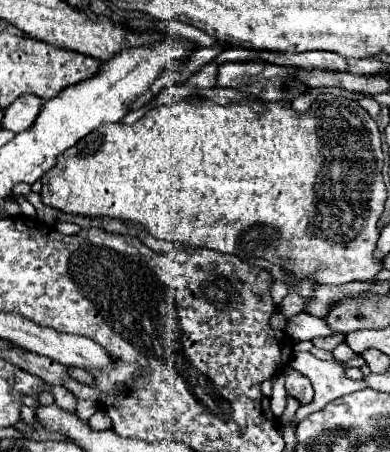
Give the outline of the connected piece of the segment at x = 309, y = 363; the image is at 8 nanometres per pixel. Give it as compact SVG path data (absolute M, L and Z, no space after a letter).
M295 352L289 365L298 372L302 372L312 382L312 386L316 390L314 402L310 406L302 406L302 408L296 410L294 420L292 420L294 424L298 424L304 416L320 410L330 400L336 400L338 396L366 388L364 380L346 378L344 364L335 358L322 361L312 357L311 353Z

